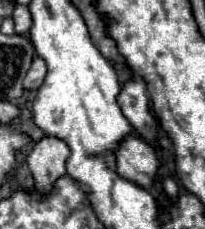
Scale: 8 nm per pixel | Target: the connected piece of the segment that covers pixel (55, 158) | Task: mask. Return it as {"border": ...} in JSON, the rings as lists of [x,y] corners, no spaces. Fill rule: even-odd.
{"border":[[[45,136],[43,140],[39,140],[33,146],[33,150],[27,158],[27,164],[29,164],[33,180],[35,180],[35,190],[41,196],[51,194],[53,182],[57,182],[57,178],[65,176],[67,158],[69,158],[69,148],[59,138]]]}

